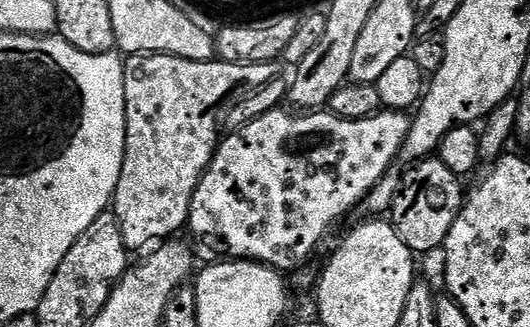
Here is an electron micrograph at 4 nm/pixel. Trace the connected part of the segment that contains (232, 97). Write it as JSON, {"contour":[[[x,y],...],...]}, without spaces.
{"contour":[[[168,53],[131,55],[124,60],[127,138],[121,179],[117,179],[113,198],[113,211],[117,215],[117,223],[121,223],[121,236],[125,238],[128,251],[146,250],[156,243],[166,242],[178,234],[175,233],[178,229],[186,226],[193,191],[197,191],[197,183],[201,183],[203,172],[209,167],[221,140],[219,116],[222,113],[224,116],[238,101],[244,101],[251,93],[265,87],[265,83],[277,76],[275,68],[272,63],[242,65],[218,59],[190,61]]]}

